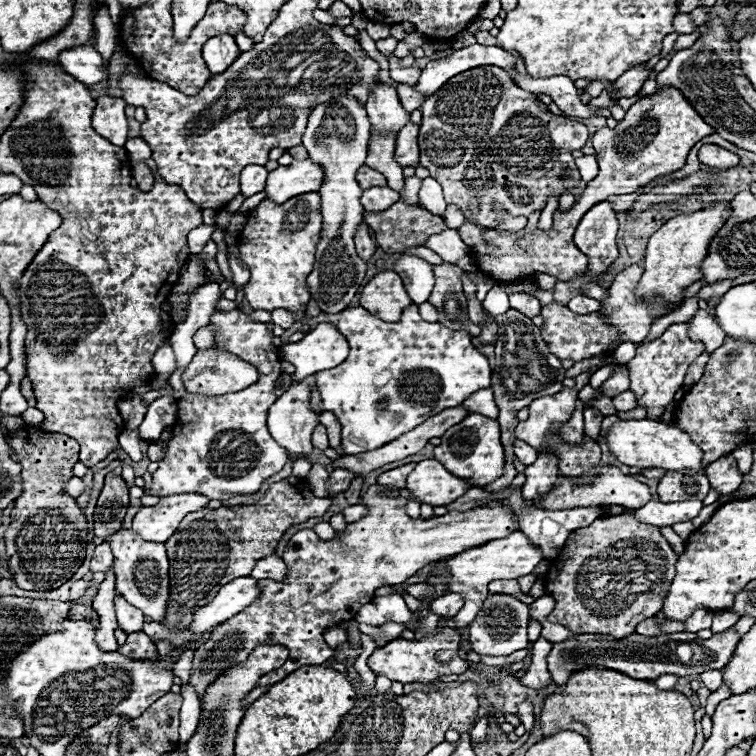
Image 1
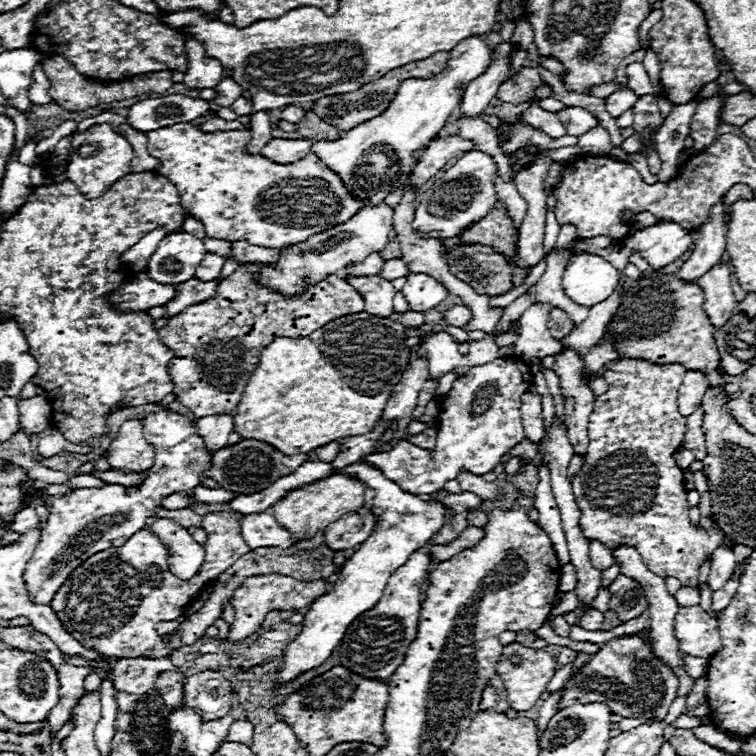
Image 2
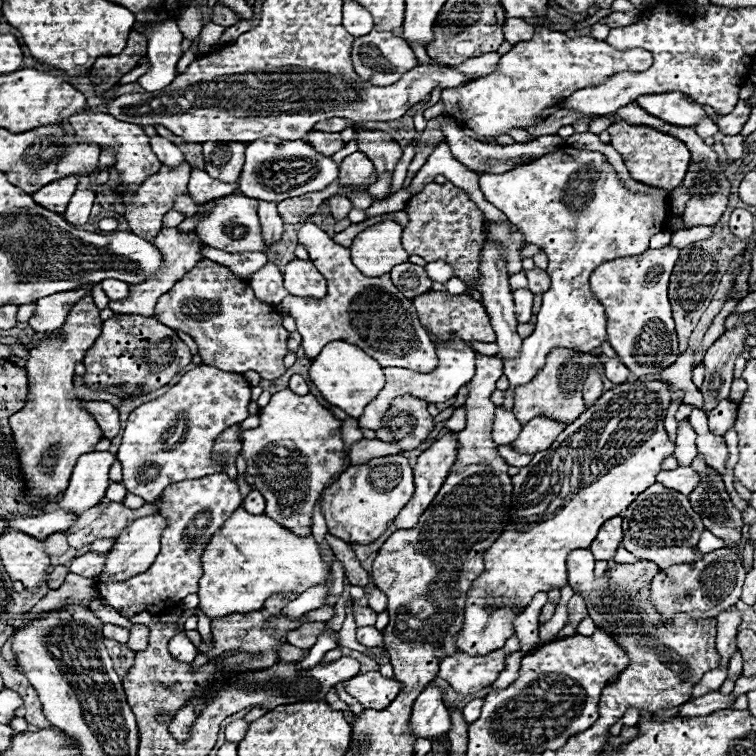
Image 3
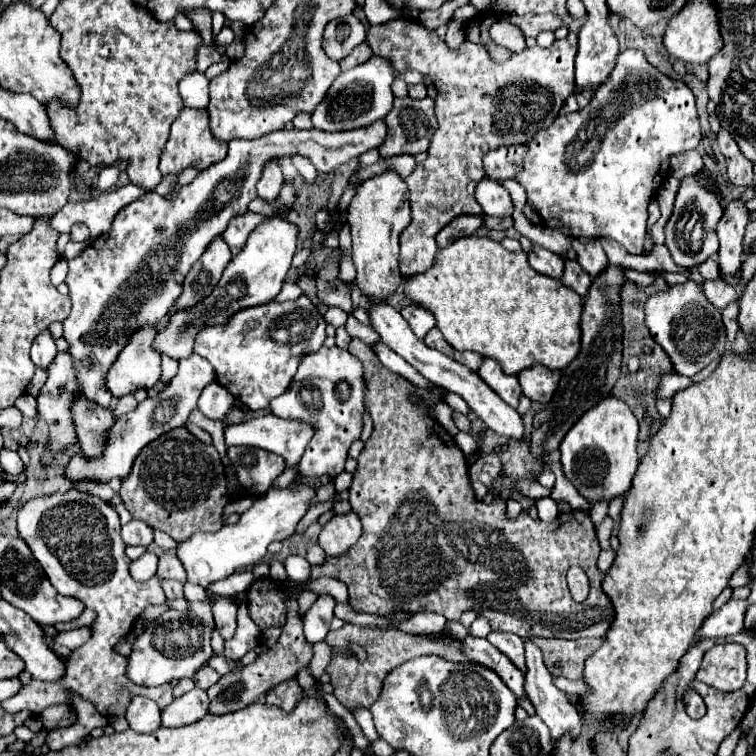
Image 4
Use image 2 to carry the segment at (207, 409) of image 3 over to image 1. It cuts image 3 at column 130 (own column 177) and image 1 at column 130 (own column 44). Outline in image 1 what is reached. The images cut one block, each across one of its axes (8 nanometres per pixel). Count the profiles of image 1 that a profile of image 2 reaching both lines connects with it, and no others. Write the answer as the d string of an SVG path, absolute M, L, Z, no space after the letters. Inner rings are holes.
M122 528L108 538L112 554L114 554L114 574L116 574L116 590L136 608L140 608L152 620L162 620L168 600L168 556L164 544L152 544L148 540L140 540L132 532L132 528Z

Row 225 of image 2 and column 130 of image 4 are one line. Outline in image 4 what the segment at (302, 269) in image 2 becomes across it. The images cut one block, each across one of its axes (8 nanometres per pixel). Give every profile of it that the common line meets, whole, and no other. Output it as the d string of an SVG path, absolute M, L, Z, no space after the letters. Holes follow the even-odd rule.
M140 328L132 334L118 360L108 370L108 388L114 398L136 392L140 388L150 390L160 378L160 356L150 348L156 328Z

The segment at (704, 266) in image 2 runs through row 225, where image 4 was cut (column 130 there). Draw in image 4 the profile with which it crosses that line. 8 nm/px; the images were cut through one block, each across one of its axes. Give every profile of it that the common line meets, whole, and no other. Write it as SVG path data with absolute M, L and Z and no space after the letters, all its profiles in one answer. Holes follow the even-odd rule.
M134 698L128 706L126 720L134 732L156 732L160 728L160 708L148 698Z

